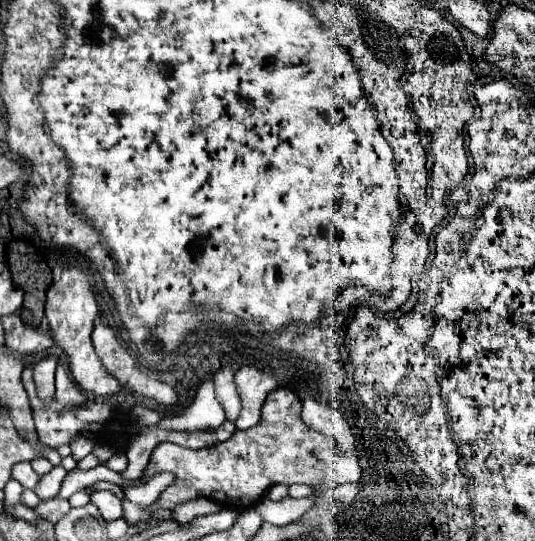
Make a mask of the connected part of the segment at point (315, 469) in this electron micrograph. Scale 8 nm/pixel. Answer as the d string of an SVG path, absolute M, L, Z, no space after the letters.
M274 389L266 397L262 405L262 417L260 423L246 429L236 431L228 441L218 443L208 449L186 449L176 443L160 443L148 461L148 467L144 469L144 481L150 481L154 475L166 471L174 473L174 483L166 487L160 497L152 505L136 505L128 499L122 499L124 515L128 525L138 525L140 521L150 521L150 515L158 509L170 509L174 511L176 505L186 503L190 499L212 499L224 509L248 509L256 505L270 487L274 485L292 485L292 483L304 483L304 485L332 485L332 489L346 483L336 483L334 475L328 471L328 465L324 461L324 447L326 441L332 439L324 433L318 433L310 429L302 417L302 403L296 393L290 389Z

